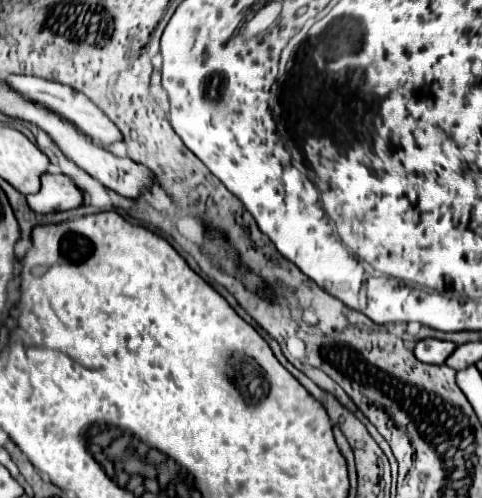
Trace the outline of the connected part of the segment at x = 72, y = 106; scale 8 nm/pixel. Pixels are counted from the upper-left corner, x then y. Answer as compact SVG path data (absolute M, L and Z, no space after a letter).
M7 76L5 80L7 80L17 92L21 92L23 96L27 96L29 100L35 100L35 102L39 102L39 104L51 108L53 112L57 112L57 114L63 116L65 120L69 120L69 122L73 122L75 126L79 126L79 130L83 130L87 136L101 140L105 146L123 142L123 136L121 136L119 128L117 128L107 116L103 116L101 108L95 106L83 92L77 92L77 90L73 90L71 86L63 86L63 84L59 84L59 82L47 82L47 80L35 78L35 76Z

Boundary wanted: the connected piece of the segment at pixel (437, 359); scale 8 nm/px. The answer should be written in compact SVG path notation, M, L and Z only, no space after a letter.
M427 338L427 340L419 340L417 342L415 356L417 356L417 360L427 362L427 364L443 364L451 356L453 350L455 350L453 342Z

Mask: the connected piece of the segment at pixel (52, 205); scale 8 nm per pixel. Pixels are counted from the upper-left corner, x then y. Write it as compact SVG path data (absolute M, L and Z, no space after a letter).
M43 174L41 190L37 194L29 194L27 202L31 204L31 210L41 214L53 210L71 210L83 204L83 192L65 174Z

